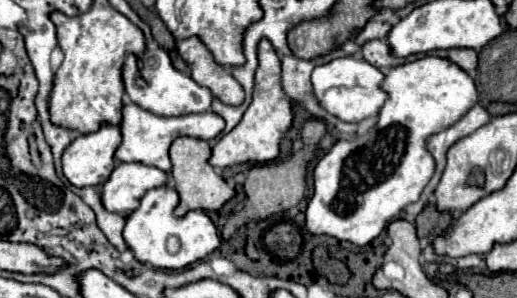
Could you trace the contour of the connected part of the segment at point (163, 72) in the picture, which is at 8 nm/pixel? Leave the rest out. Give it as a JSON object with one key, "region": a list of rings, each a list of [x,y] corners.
{"region":[[[164,48],[146,50],[142,56],[130,54],[124,62],[124,86],[130,100],[144,110],[158,116],[184,116],[194,112],[206,112],[212,104],[212,92],[206,86],[196,84],[188,74],[178,72]]]}

